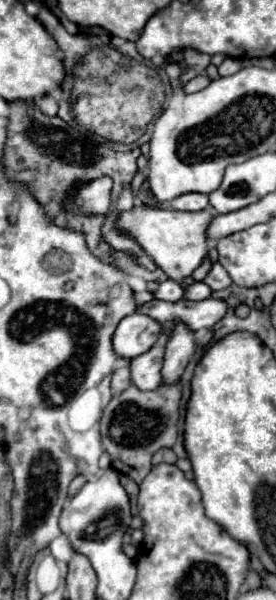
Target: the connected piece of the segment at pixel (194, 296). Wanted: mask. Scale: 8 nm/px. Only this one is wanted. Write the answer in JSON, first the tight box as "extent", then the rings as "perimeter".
{"extent":[187,281,213,301],"perimeter":[[[201,281],[201,283],[193,283],[193,285],[189,285],[189,289],[187,289],[187,299],[191,299],[191,301],[203,301],[203,299],[207,299],[209,295],[211,295],[213,291]]]}

